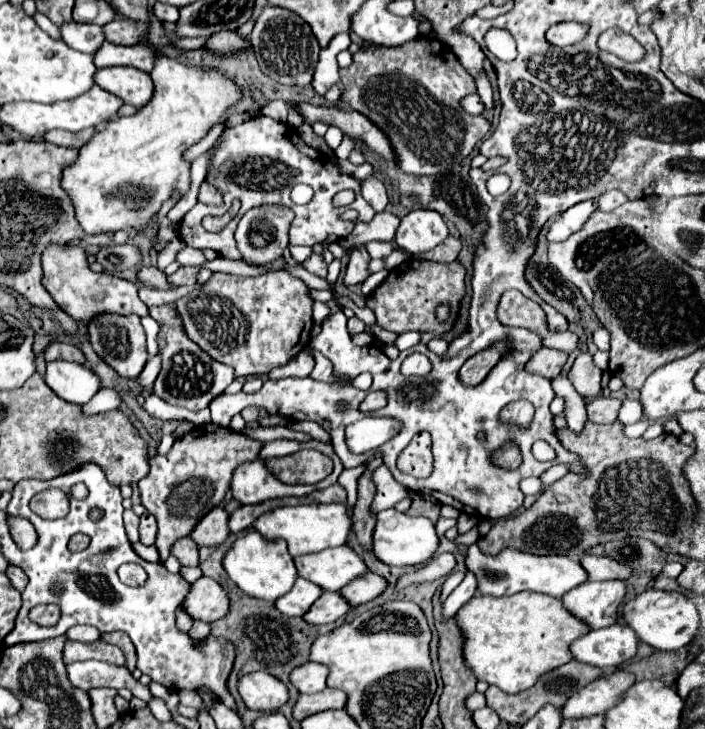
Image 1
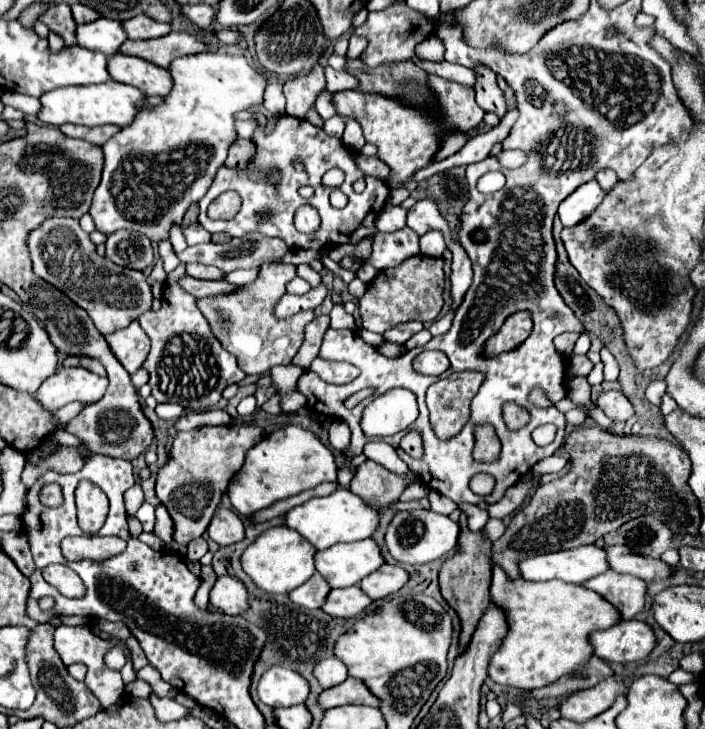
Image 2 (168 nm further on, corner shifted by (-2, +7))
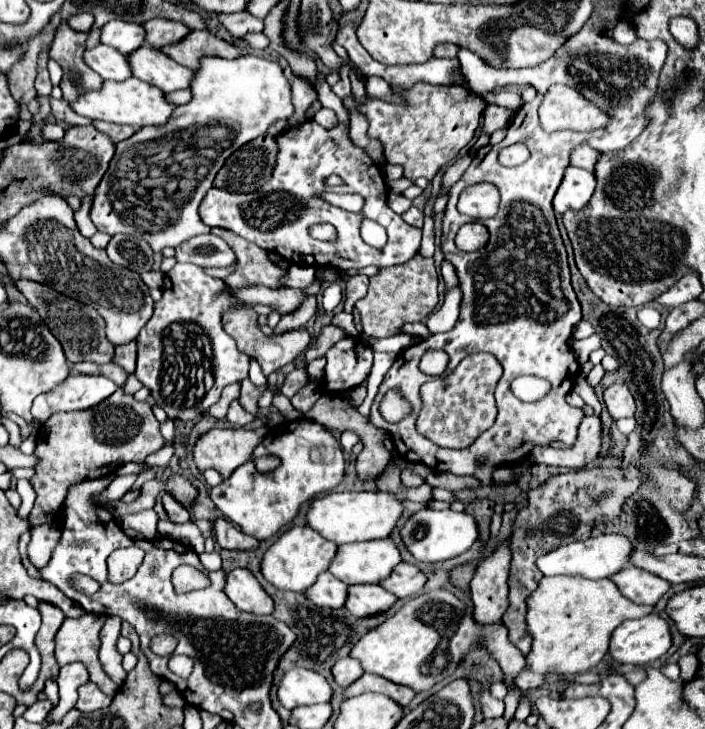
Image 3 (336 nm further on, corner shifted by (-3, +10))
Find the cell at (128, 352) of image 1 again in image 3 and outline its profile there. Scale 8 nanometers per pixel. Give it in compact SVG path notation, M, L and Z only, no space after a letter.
M131 340L127 344L121 344L115 348L115 362L125 368L125 372L135 372L135 362L137 362L137 342Z

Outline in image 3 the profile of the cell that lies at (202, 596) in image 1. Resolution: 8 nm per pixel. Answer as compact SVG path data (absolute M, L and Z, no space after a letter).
M237 568L227 576L225 594L243 612L251 612L251 614L273 612L273 600L265 594L265 590L255 580L255 576L245 568Z

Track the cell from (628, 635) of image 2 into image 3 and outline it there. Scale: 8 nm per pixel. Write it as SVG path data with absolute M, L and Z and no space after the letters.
M657 614L639 620L625 620L615 628L609 642L609 654L619 664L649 664L671 648L669 626Z

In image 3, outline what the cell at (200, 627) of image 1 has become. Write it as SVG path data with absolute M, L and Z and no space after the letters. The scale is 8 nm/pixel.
M211 552L211 554L201 554L201 564L205 566L205 570L219 570L221 568L221 558L217 552Z

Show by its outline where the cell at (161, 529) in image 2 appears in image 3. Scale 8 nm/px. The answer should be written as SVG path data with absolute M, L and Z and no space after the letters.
M163 494L163 508L173 524L183 524L189 520L189 512L177 500L173 500L173 496Z

